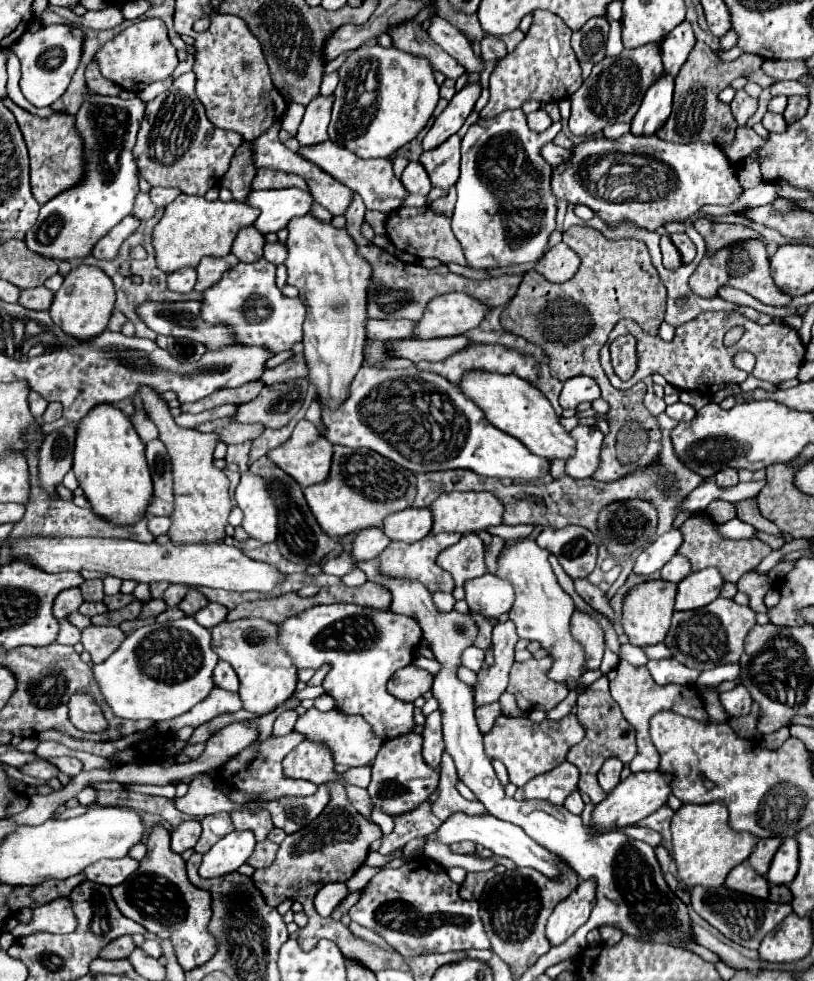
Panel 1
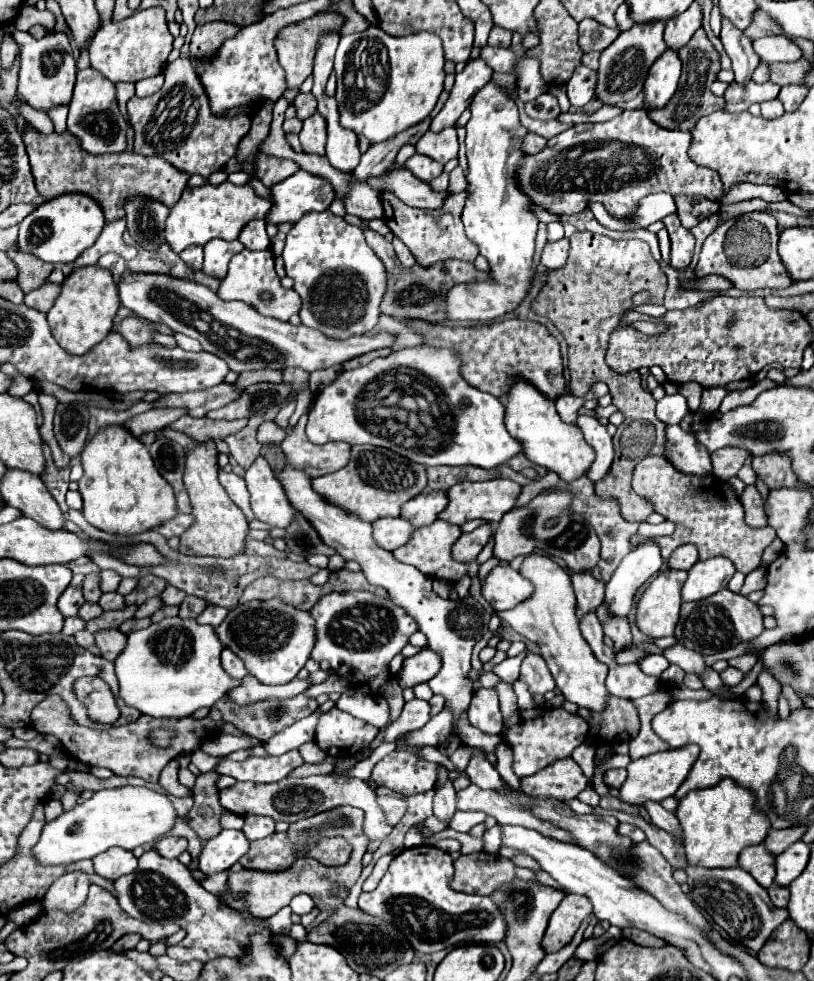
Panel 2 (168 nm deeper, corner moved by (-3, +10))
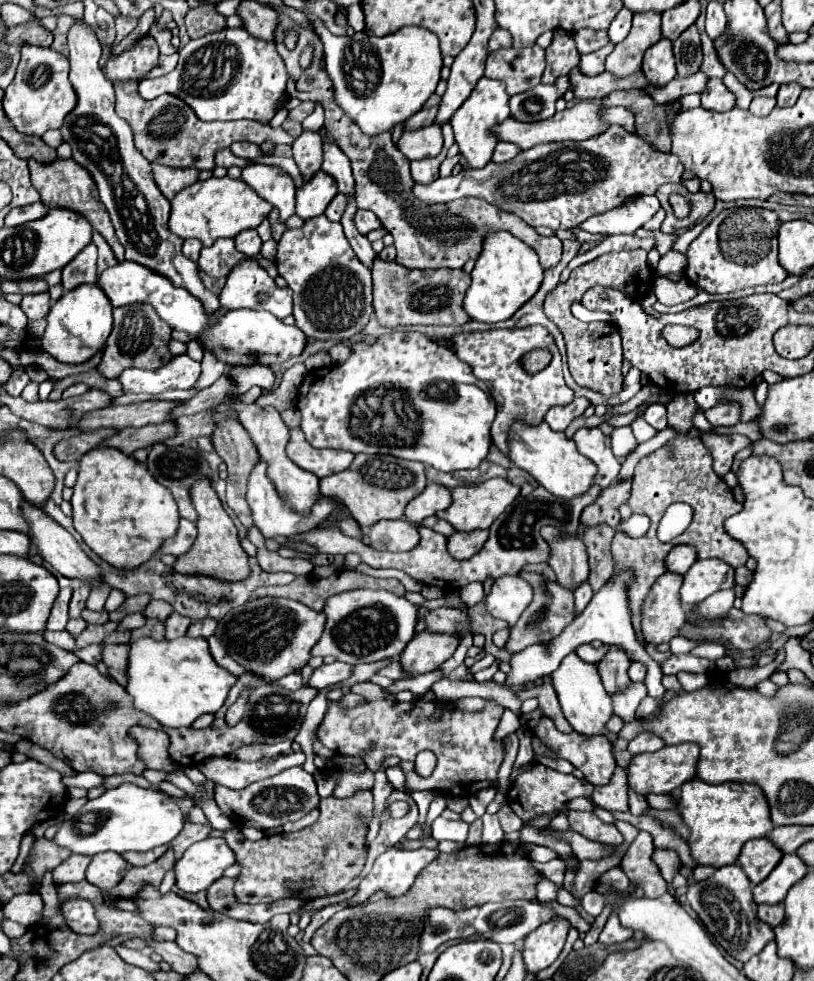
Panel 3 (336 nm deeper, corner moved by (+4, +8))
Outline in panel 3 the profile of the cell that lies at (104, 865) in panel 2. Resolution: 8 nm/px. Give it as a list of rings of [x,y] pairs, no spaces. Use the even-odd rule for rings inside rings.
[[[97,853],[91,857],[91,863],[87,867],[87,881],[103,891],[109,891],[125,877],[125,871],[127,871],[127,863],[121,855]]]

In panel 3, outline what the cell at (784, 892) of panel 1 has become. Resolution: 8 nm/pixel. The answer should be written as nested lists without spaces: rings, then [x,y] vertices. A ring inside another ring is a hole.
[[[775,903],[775,905],[759,905],[757,909],[757,917],[765,923],[769,923],[771,927],[777,927],[783,917],[785,917],[785,911],[783,911],[783,903]]]

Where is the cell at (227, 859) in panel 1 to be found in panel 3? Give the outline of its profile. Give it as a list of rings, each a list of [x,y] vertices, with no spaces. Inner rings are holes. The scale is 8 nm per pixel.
[[[207,837],[197,841],[175,863],[177,887],[185,893],[205,891],[233,863],[233,849],[225,843],[223,837]]]

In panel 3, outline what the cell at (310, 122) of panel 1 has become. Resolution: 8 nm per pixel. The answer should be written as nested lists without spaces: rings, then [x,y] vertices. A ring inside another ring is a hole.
[[[303,131],[293,141],[293,159],[299,165],[299,171],[305,179],[321,169],[323,163],[323,149],[321,149],[321,135],[317,131]]]

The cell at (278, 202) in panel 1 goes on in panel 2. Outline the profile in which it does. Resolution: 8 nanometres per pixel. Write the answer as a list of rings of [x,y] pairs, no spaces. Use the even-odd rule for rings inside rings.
[[[298,171],[282,183],[272,187],[274,205],[266,217],[270,223],[296,223],[310,211],[326,211],[334,201],[336,193],[328,179]]]

